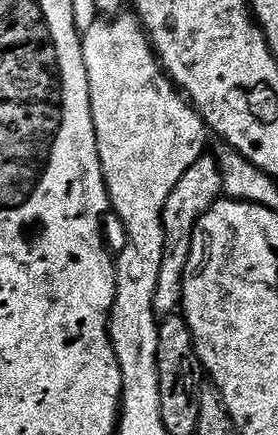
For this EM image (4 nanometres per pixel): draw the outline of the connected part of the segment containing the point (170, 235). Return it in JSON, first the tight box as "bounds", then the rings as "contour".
{"bounds":[155,156,222,319],"contour":[[[216,156],[201,157],[175,183],[175,191],[167,199],[163,207],[163,264],[159,267],[159,284],[155,287],[155,315],[158,319],[174,316],[181,309],[181,296],[183,295],[183,275],[187,267],[187,259],[191,255],[191,239],[193,228],[197,221],[222,196],[221,167]]]}

